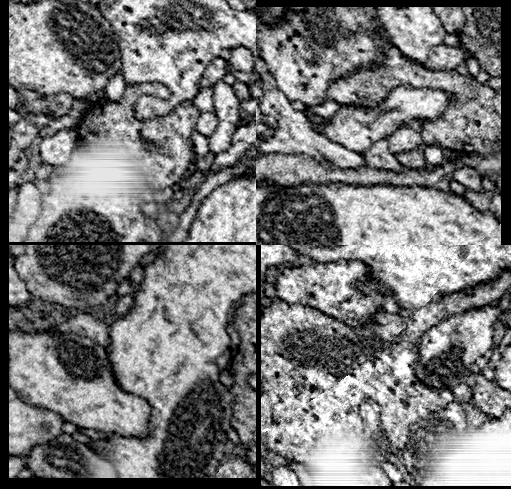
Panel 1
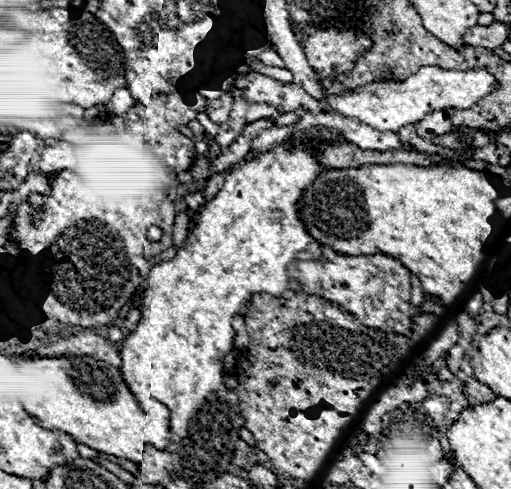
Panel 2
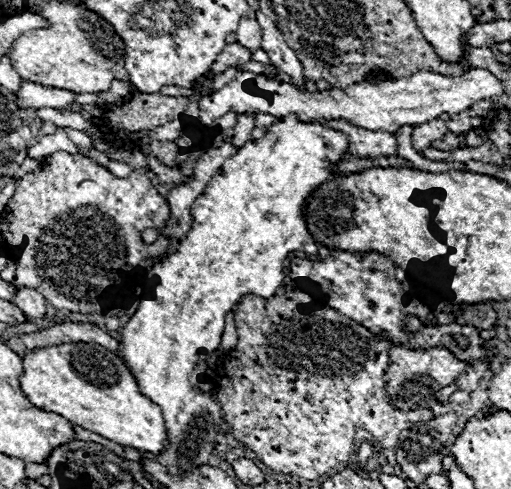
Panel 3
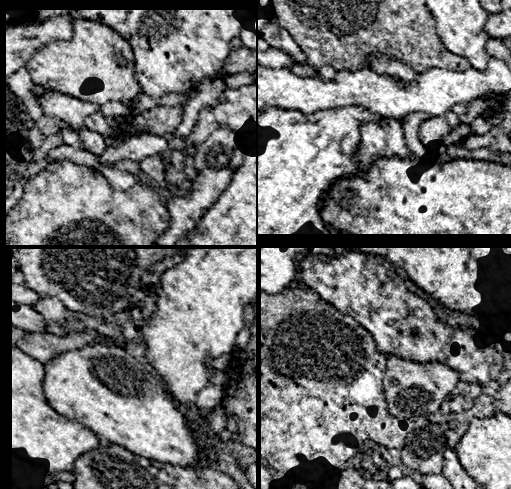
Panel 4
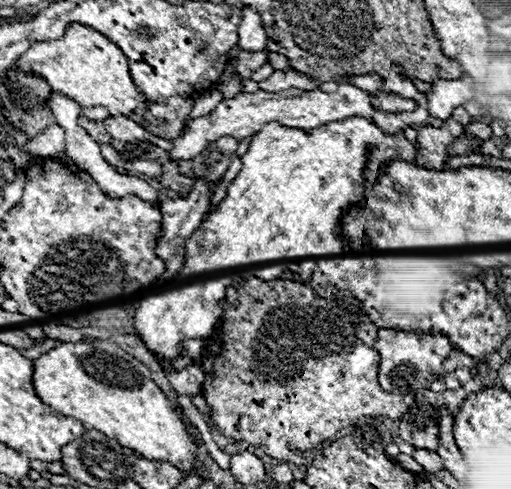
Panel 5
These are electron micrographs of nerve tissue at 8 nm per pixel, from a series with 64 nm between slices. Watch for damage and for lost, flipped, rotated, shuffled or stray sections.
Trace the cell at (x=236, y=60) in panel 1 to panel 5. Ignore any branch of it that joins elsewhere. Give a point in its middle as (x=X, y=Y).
(x=252, y=39)

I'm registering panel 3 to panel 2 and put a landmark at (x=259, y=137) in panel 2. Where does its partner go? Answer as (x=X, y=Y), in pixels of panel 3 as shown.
(x=249, y=139)

